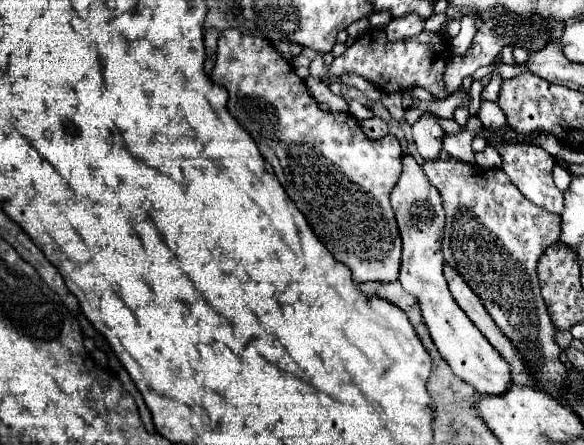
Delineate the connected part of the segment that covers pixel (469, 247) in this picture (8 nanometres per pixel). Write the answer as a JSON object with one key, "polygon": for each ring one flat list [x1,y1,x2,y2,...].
{"polygon":[[456,159,426,161,422,167,430,183,440,191,444,199,446,209,446,229,442,239,444,261,450,267,454,267,468,283,468,287,482,299,490,317,496,321,502,333,516,345,516,349,530,365,530,373,534,375,534,379,542,381,540,385,550,395,556,395,566,377,566,367,564,363,558,361,560,347,556,347,554,341,556,329,548,317,544,299,540,295,536,265,540,255,560,237,560,215,548,213,546,209,540,209,538,205,528,201,502,169,482,169,480,165,468,165]]}

